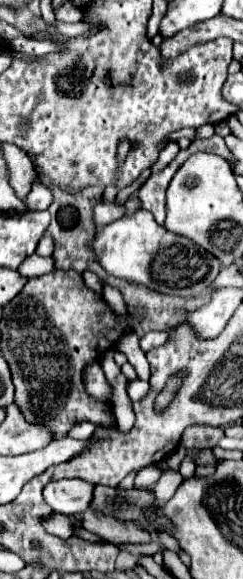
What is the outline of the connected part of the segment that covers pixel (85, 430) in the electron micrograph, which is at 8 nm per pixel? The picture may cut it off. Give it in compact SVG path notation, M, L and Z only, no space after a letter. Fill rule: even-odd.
M78 423L76 427L70 429L68 435L74 439L88 439L94 433L94 429L96 429L96 425L92 425L92 423Z

